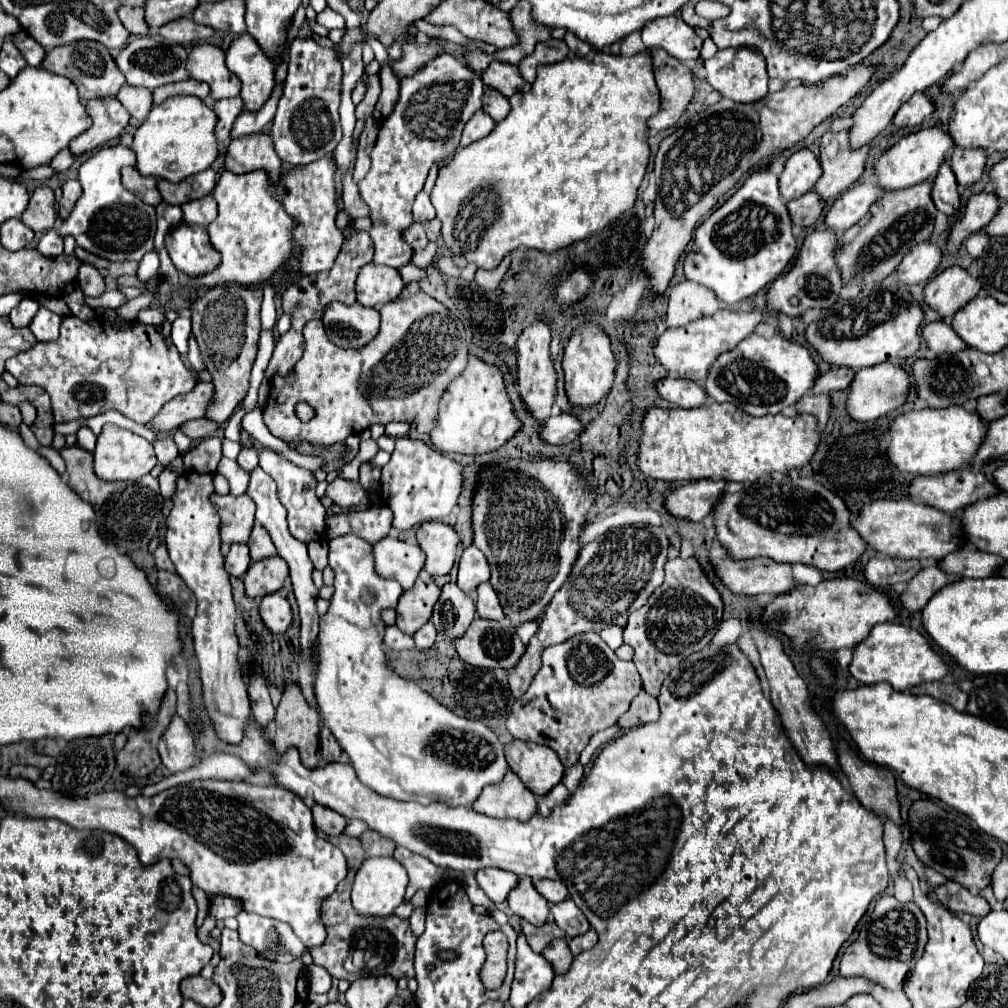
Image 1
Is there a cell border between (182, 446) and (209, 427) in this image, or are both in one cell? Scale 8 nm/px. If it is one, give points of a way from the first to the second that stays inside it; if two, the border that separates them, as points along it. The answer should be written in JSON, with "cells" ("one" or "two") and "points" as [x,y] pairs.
{"cells":"two","points":[[181,427],[183,429],[183,432],[187,436],[189,436],[190,439],[194,440],[195,444]]}

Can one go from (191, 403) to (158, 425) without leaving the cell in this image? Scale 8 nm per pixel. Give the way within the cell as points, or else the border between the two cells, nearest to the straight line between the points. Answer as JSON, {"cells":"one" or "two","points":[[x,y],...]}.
{"cells":"one","points":[[185,404]]}

